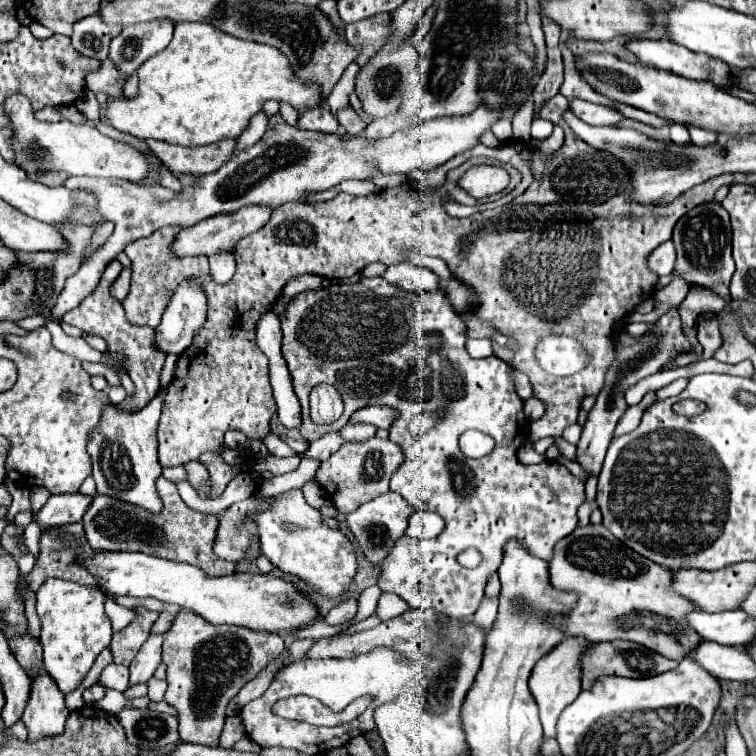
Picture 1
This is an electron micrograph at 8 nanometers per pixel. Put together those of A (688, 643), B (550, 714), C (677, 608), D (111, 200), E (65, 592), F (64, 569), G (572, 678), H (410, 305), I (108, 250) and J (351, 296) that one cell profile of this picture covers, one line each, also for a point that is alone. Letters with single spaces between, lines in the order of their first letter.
A C
B G
D I
E
F
H J

